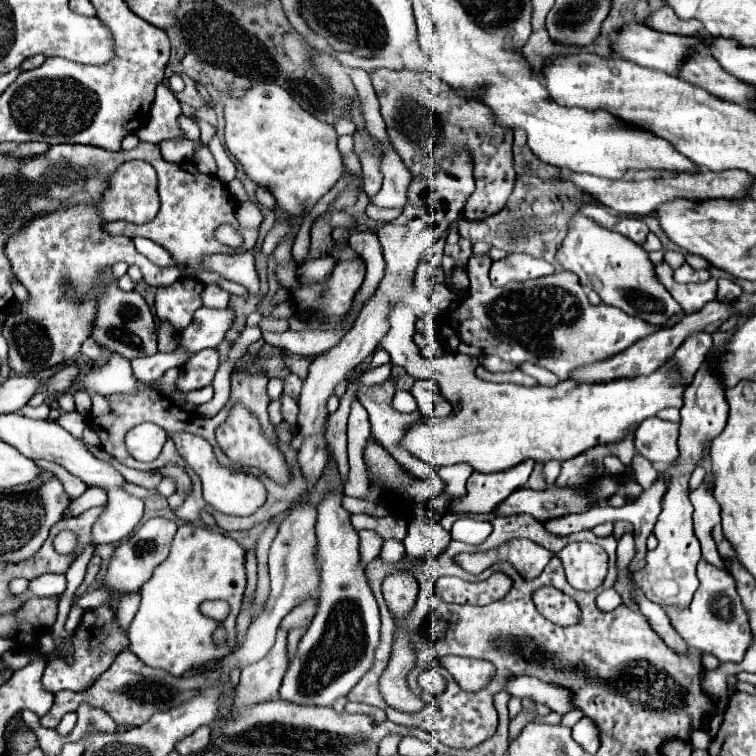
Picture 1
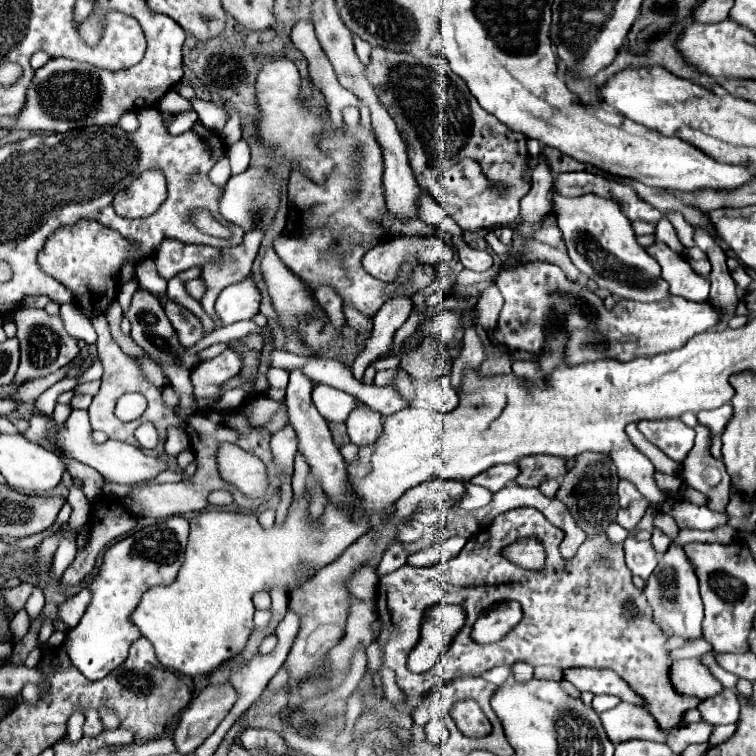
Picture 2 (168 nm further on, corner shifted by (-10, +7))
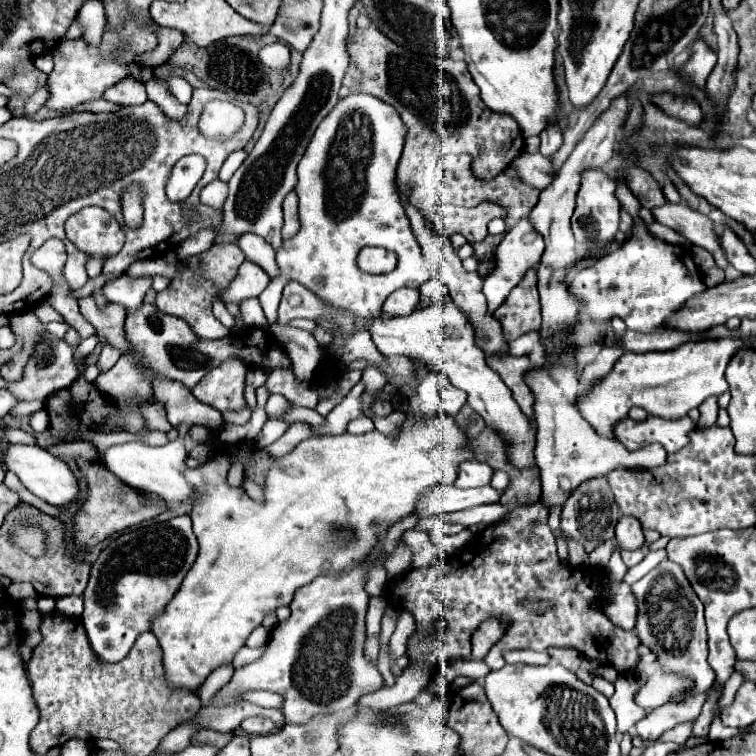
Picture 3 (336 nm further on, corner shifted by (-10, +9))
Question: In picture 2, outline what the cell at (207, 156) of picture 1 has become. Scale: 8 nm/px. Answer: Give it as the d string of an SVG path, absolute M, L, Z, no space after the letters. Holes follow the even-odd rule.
M224 156L210 172L208 172L208 176L210 176L210 180L216 184L216 186L226 186L226 182L228 182L228 178L230 178L230 164L228 164L228 158Z

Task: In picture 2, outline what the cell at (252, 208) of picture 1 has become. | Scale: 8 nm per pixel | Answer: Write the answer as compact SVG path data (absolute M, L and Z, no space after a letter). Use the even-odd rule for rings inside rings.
M260 230L246 232L242 244L220 250L218 262L212 262L212 264L206 262L206 266L202 270L206 294L200 300L200 304L212 320L218 318L214 312L214 302L216 302L216 296L220 294L220 290L224 290L228 284L244 280L244 276L250 274L252 262L256 258L260 242L262 242L262 236L264 236L264 232L260 232Z

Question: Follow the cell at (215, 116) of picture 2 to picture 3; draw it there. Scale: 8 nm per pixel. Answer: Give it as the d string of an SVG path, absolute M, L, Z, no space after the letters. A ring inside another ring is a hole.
M174 76L174 78L168 78L168 80L164 80L164 82L168 84L170 92L172 92L182 104L188 104L188 102L190 102L190 98L192 98L192 86L190 86L184 78Z

